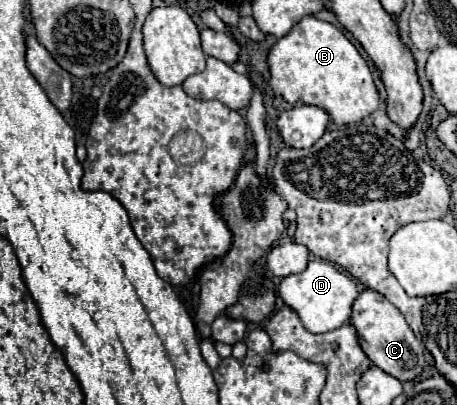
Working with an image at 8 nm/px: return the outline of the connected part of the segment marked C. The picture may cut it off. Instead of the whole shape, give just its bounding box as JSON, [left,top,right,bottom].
[352,290,426,382]

